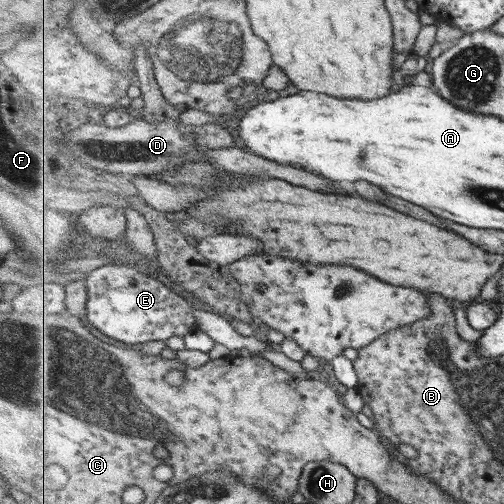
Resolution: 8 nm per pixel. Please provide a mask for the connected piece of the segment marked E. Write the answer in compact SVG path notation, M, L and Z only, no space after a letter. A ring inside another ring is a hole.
M102 265L93 269L84 276L86 279L86 293L77 299L77 302L85 307L88 322L115 340L126 344L143 344L151 340L169 340L173 336L185 336L191 330L198 328L196 319L196 305L187 300L185 296L173 292L168 285L163 284L159 277L139 272L135 267L125 265Z

